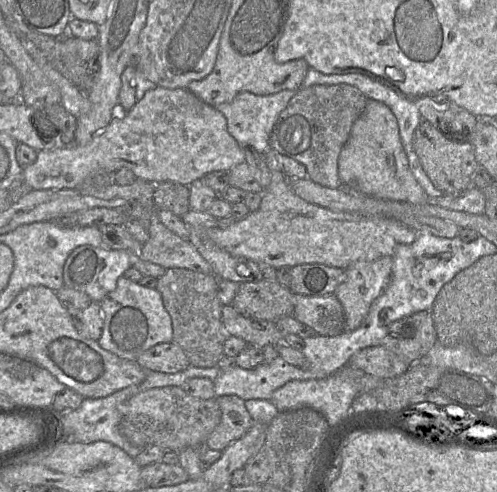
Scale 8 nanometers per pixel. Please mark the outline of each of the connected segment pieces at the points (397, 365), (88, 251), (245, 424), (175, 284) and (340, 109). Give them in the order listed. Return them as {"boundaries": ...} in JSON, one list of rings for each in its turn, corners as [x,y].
{"boundaries":[[[[376,345],[356,352],[347,365],[377,377],[395,377],[404,373],[411,364],[384,346]]],[[[84,245],[76,248],[67,258],[63,268],[64,286],[86,293],[93,301],[100,302],[114,291],[118,279],[132,266],[133,254],[126,250],[111,250]]],[[[236,395],[215,396],[221,420],[205,441],[205,447],[223,451],[241,438],[254,424],[245,401]]],[[[170,268],[157,280],[156,290],[160,292],[164,307],[172,319],[173,341],[184,350],[191,366],[202,368],[217,366],[224,355],[224,342],[228,336],[222,323],[223,304],[217,293],[218,278],[213,274],[207,275],[185,268]]],[[[345,83],[315,84],[300,89],[277,117],[269,138],[270,150],[304,165],[313,182],[339,188],[339,154],[366,103],[367,97],[357,87]]]]}

